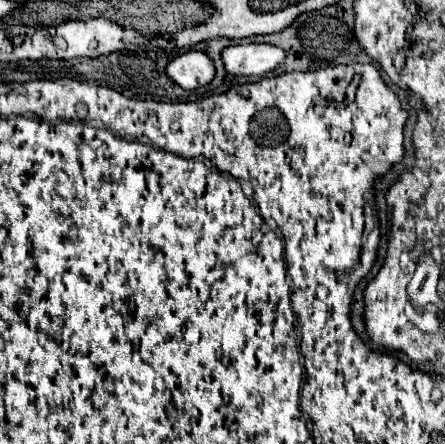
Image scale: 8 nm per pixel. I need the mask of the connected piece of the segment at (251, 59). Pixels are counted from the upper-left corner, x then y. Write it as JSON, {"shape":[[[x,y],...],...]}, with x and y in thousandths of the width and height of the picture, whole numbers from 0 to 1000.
{"shape":[[[535,99],[512,104],[499,117],[499,135],[512,162],[530,171],[589,171],[625,153],[643,131],[643,113],[616,99]]]}

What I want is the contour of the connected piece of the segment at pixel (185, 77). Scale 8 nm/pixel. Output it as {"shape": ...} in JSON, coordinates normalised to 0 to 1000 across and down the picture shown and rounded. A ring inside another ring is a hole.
{"shape":[[[427,113],[391,131],[378,144],[373,167],[413,203],[436,203],[445,194],[463,194],[467,185],[476,185],[476,176],[485,171],[485,153],[467,122]]]}

